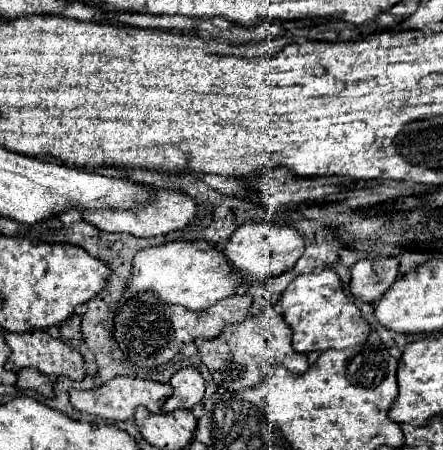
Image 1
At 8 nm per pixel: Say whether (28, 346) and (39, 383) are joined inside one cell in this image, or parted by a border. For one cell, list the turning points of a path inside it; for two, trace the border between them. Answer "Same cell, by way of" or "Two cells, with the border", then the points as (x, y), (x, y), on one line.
Two cells, with the border (16, 373), (18, 373), (18, 370), (27, 367), (32, 367), (37, 368), (42, 374), (54, 378)

